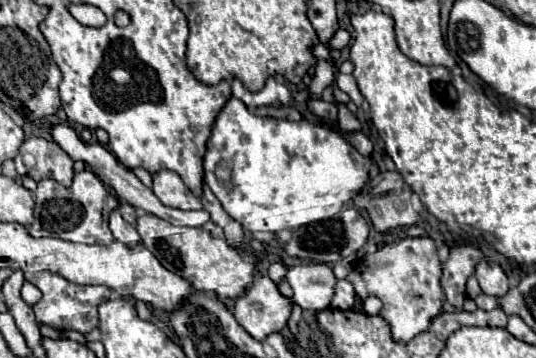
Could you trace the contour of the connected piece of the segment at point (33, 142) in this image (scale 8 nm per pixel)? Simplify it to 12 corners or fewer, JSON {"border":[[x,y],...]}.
{"border":[[39,136],[21,144],[25,174],[71,186],[73,160]]}

